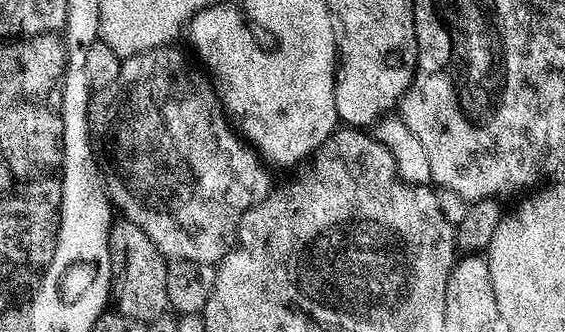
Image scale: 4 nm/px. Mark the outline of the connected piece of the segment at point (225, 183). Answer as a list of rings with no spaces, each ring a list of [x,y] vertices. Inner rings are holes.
[[[178,45],[153,47],[144,53],[125,56],[116,81],[102,91],[93,92],[86,119],[104,160],[111,204],[122,210],[125,219],[140,225],[152,237],[152,245],[160,249],[167,261],[216,265],[234,246],[240,217],[270,194],[271,168],[254,147],[243,142],[223,111],[213,82],[191,63]]]

